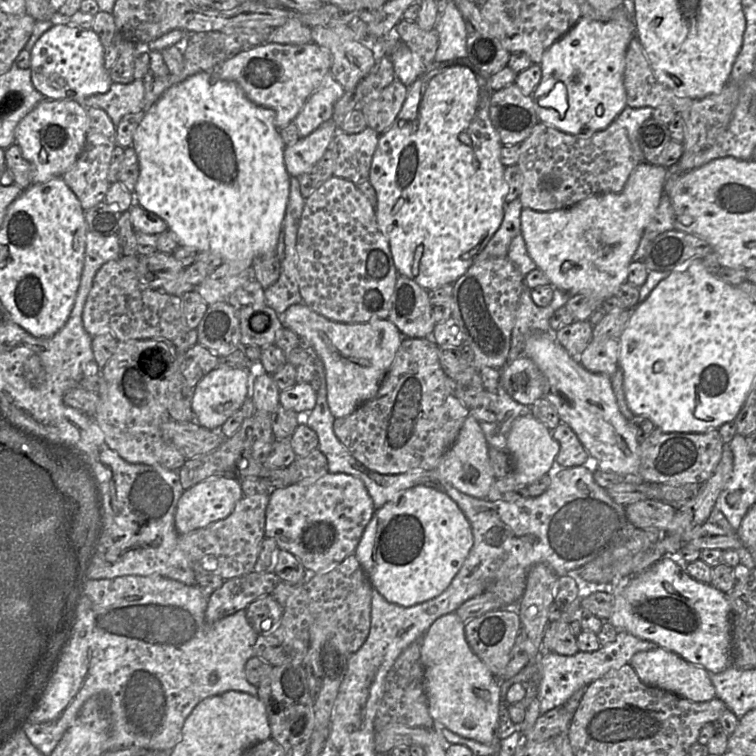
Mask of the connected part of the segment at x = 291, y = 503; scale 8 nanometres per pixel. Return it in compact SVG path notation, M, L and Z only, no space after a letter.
M328 472L270 491L265 536L274 539L280 549L296 556L310 574L317 574L354 554L375 512L373 501L359 478Z

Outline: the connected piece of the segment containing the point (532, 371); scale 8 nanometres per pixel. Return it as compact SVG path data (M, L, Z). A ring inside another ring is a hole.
M526 356L501 368L500 381L507 394L522 405L530 407L543 397L543 376L536 364Z

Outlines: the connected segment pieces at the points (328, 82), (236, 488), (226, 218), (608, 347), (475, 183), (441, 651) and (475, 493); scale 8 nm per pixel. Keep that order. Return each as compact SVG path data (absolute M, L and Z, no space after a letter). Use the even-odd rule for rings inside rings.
M329 72L294 119L300 138L310 135L322 123L331 119L336 102L344 94L342 85Z
M213 477L184 490L175 513L177 532L186 534L228 517L243 496L240 480L235 477Z
M210 71L196 73L168 89L159 101L150 107L137 127L132 147L139 162L139 177L135 186L134 199L146 210L163 219L168 229L176 236L179 244L198 252L208 251L228 262L251 263L259 256L276 253L280 233L283 229L290 194L290 175L284 163L286 144L275 125L275 111L249 102L240 95L240 88L232 83L216 79Z
M614 338L591 340L578 357L579 363L589 372L612 377L618 370L619 341Z
M467 57L427 65L426 71L408 88L405 102L393 124L380 134L377 149L373 155L368 181L377 194L375 211L379 227L389 242L399 275L414 280L426 290L438 288L445 284L453 284L462 276L485 248L503 220L508 186L504 180L506 167L500 160L503 144L489 116L490 99L495 91L488 87L488 77L483 75Z
M450 612L434 621L423 636L421 642L421 661L424 667L423 686L427 698L428 710L434 720L433 728L440 731L440 725L453 733L483 744L501 741L497 738L499 705L501 699L500 682L489 668L471 650L465 638L465 622L456 612Z
M469 415L453 445L444 454L432 475L440 482L445 482L458 491L478 499L486 499L490 487L496 481L488 457L489 445L479 426L479 422Z

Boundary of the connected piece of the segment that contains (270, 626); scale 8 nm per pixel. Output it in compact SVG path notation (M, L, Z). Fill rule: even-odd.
M272 595L256 599L245 609L248 622L259 634L272 632L280 623L284 608Z

